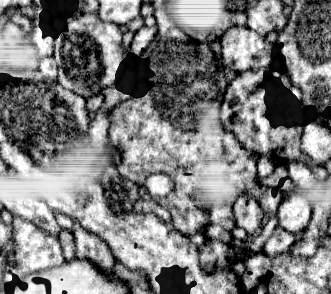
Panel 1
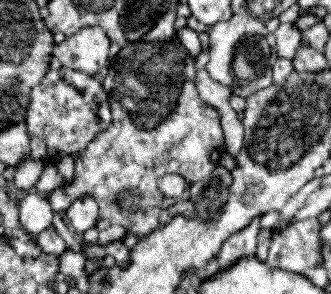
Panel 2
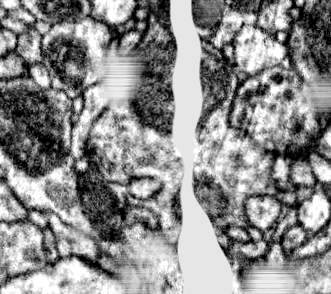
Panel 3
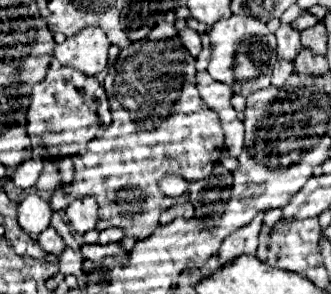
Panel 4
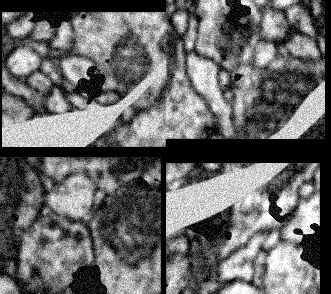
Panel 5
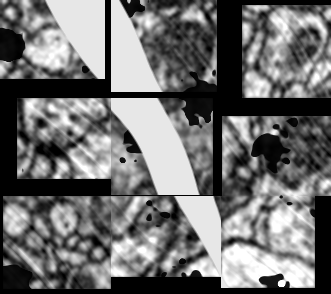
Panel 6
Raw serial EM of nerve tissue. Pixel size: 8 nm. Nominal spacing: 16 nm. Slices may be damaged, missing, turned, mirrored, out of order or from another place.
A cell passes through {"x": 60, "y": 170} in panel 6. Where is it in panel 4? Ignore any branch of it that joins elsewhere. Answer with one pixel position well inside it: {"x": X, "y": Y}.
{"x": 67, "y": 170}

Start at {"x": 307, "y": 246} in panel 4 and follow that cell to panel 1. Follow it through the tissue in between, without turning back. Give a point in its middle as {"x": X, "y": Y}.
{"x": 33, "y": 251}

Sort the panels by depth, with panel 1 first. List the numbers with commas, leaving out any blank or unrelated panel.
1, 2, 4, 3, 5, 6

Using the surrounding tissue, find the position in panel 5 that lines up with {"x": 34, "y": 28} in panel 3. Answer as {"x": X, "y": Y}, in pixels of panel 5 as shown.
{"x": 266, "y": 2}

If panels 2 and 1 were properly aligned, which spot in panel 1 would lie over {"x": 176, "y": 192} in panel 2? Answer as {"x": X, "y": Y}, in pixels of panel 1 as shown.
{"x": 154, "y": 192}

